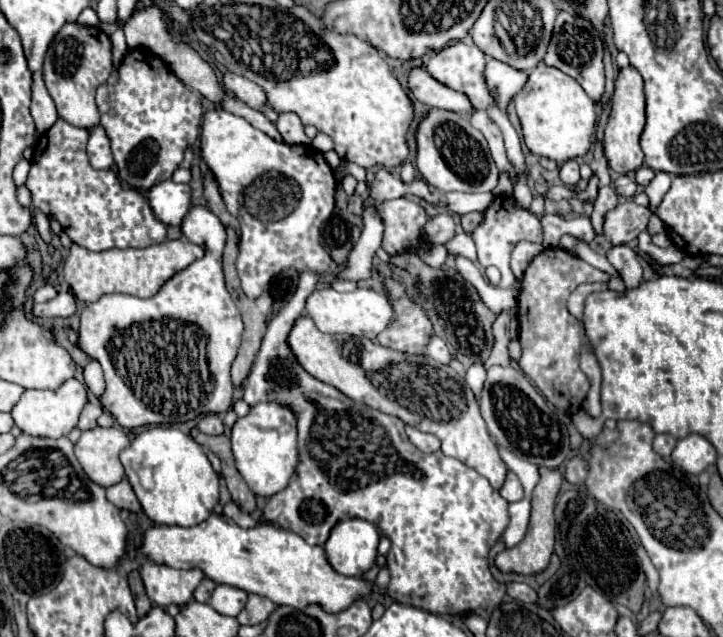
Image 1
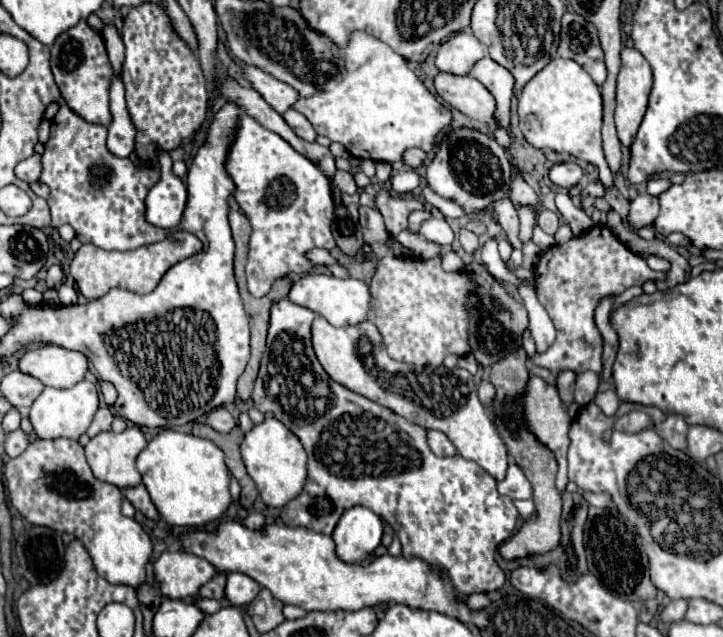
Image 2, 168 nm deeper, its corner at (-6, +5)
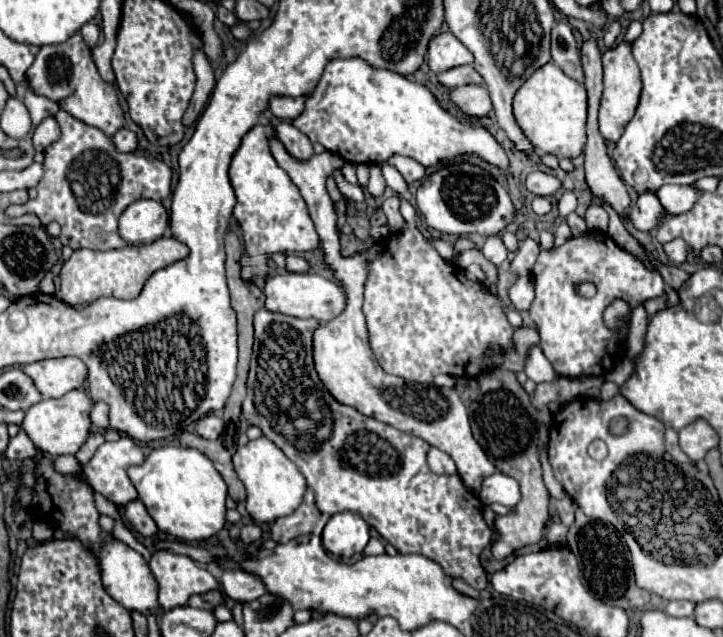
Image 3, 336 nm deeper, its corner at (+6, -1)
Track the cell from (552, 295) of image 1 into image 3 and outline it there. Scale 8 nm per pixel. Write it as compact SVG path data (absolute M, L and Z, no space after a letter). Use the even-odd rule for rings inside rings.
M586 232L580 238L570 238L562 248L558 250L542 250L534 268L532 268L532 278L536 286L536 298L530 306L530 318L534 320L538 332L540 332L540 348L544 356L550 360L554 370L562 376L604 376L614 368L620 342L622 342L622 352L624 352L624 336L628 334L630 322L626 322L622 328L612 330L604 324L604 310L616 300L622 298L628 302L630 312L644 304L648 298L656 298L664 294L664 280L658 270L648 268L640 258L634 254L622 250L608 234L604 232ZM578 282L592 282L596 284L598 292L594 298L582 298L576 294L576 284Z

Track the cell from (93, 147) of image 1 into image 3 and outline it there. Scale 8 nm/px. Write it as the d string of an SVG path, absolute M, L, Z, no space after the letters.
M128 128L118 130L118 132L112 136L112 140L114 140L118 152L134 152L134 150L138 148L138 136L136 136L132 130L128 130Z

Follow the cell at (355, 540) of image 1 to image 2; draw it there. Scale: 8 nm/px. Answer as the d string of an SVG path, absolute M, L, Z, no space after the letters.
M364 506L346 510L336 524L332 538L340 560L360 564L370 558L382 538L382 520Z

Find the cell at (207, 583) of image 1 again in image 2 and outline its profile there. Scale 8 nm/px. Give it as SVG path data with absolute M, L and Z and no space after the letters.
M216 572L214 578L200 588L200 596L202 598L214 598L214 600L222 602L224 600L224 586L226 586L226 574Z

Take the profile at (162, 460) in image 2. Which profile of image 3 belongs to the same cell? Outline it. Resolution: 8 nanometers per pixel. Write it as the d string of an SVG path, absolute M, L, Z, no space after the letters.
M162 446L150 452L140 466L128 468L128 476L138 490L156 526L186 542L202 542L218 534L226 524L226 482L202 452L182 446Z

